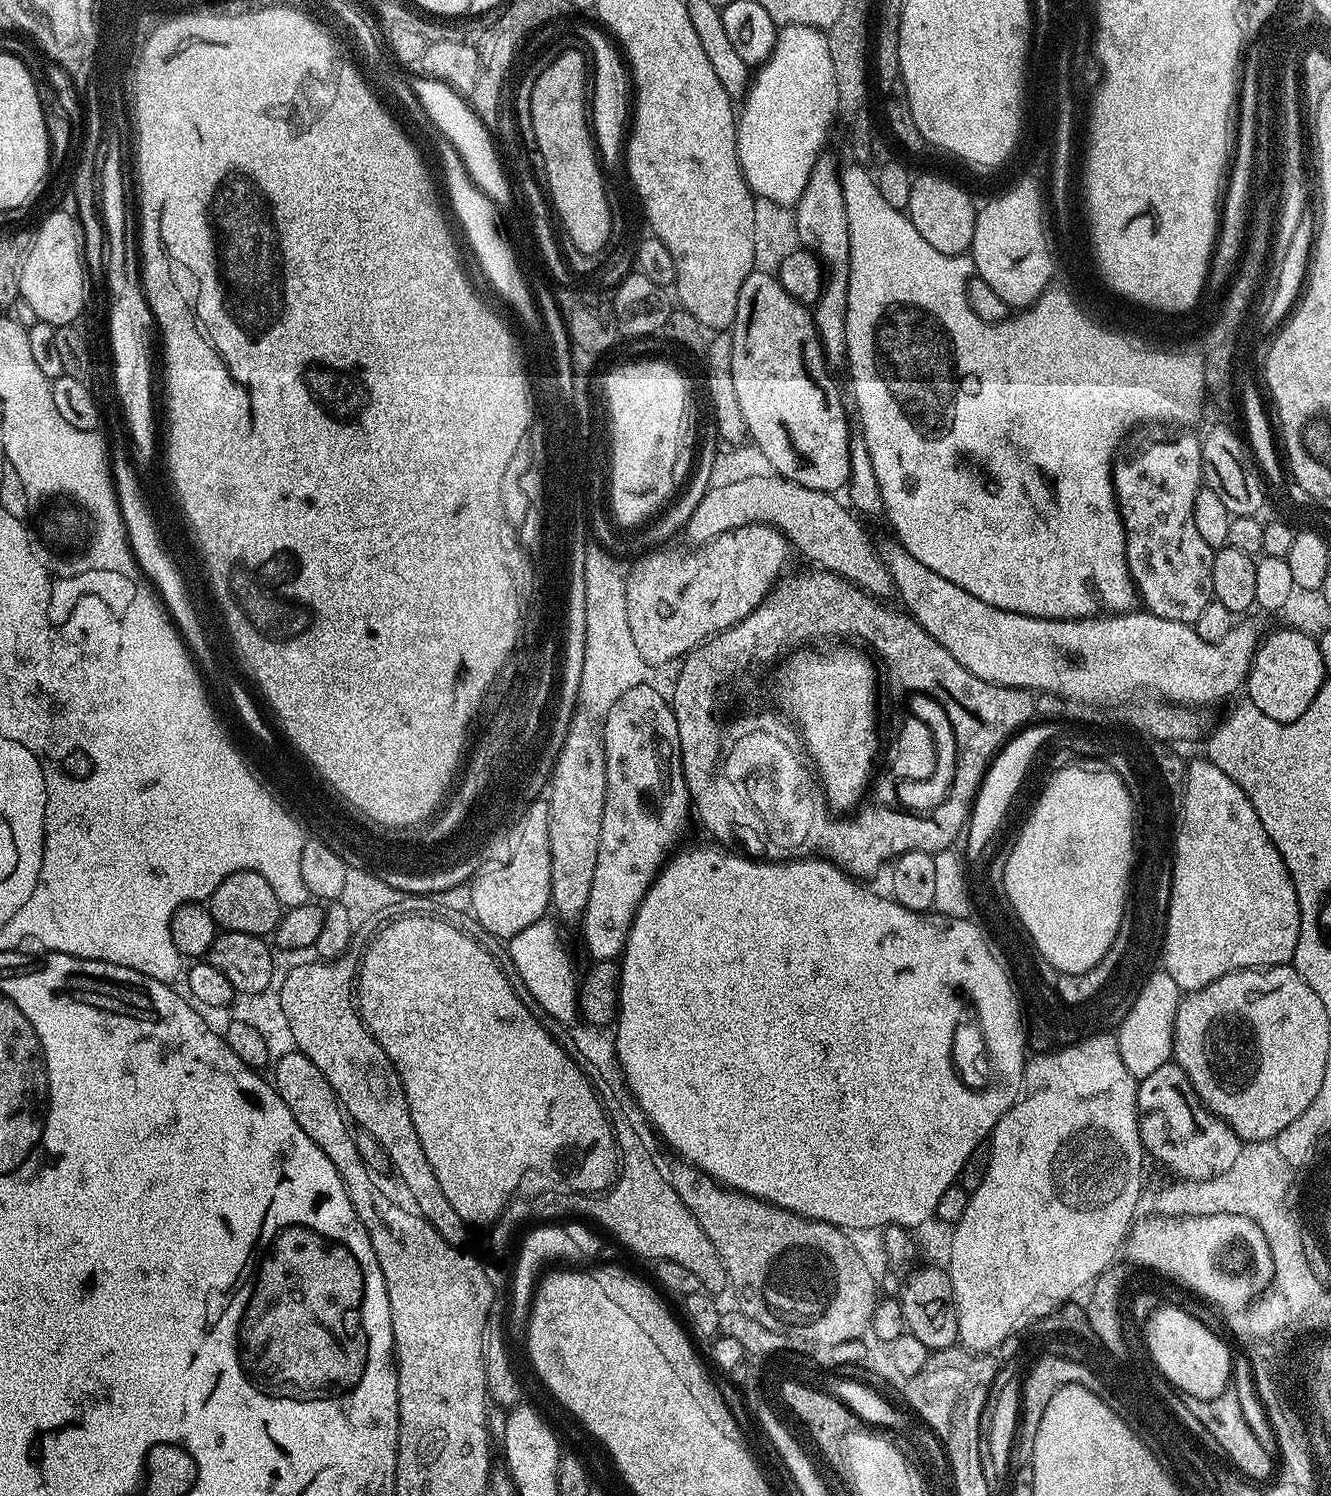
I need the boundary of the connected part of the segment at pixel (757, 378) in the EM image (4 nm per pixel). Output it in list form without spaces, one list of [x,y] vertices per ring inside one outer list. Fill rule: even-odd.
[[[753,270],[742,282],[742,290],[738,294],[738,310],[736,311],[736,321],[730,329],[732,334],[732,373],[734,374],[734,390],[738,390],[738,406],[742,406],[742,418],[746,418],[748,435],[751,443],[760,447],[762,455],[768,459],[768,464],[775,475],[783,480],[798,482],[798,486],[806,486],[810,490],[822,490],[833,494],[839,493],[849,483],[851,474],[851,450],[849,448],[850,431],[848,432],[848,416],[844,413],[844,398],[840,394],[840,388],[836,385],[833,369],[830,367],[828,359],[824,356],[824,347],[820,341],[820,335],[816,329],[816,321],[813,313],[805,305],[800,304],[786,290],[782,290],[779,280],[770,272]]]

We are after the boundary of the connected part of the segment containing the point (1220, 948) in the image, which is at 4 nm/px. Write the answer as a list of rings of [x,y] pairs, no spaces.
[[[1196,758],[1187,765],[1186,775],[1183,777],[1183,811],[1178,817],[1180,833],[1174,843],[1174,855],[1172,858],[1172,900],[1168,903],[1168,931],[1165,932],[1162,945],[1162,968],[1167,971],[1174,982],[1177,983],[1181,993],[1197,992],[1199,988],[1205,988],[1210,982],[1222,978],[1231,972],[1239,972],[1241,968],[1274,968],[1284,966],[1291,961],[1294,950],[1298,946],[1300,937],[1300,911],[1298,910],[1298,898],[1294,890],[1294,882],[1284,865],[1282,854],[1274,846],[1274,842],[1262,830],[1262,822],[1246,794],[1218,766],[1214,766],[1206,758]]]

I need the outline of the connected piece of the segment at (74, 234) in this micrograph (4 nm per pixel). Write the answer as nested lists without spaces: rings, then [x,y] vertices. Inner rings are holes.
[[[53,210],[31,239],[36,247],[23,263],[19,299],[30,302],[37,320],[57,326],[75,325],[76,316],[84,312],[90,285],[84,258],[84,229],[79,219],[70,213]]]

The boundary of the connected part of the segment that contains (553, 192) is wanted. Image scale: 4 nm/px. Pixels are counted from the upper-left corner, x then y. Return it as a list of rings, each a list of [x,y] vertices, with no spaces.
[[[560,52],[539,72],[534,82],[530,114],[534,138],[548,175],[546,192],[551,207],[556,207],[564,223],[563,235],[582,254],[594,255],[609,247],[608,242],[613,239],[612,220],[604,184],[605,173],[598,159],[589,109],[586,107],[586,85],[590,80],[590,68],[585,53],[580,52]]]

